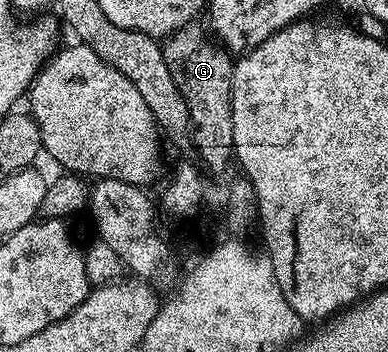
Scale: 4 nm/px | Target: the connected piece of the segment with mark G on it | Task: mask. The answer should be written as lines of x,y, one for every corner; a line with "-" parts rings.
198,25
181,27
173,37
165,40
163,56
171,70
175,85
188,105
192,151
198,154
197,162
214,175
222,175
234,159
232,141
232,77
235,60

